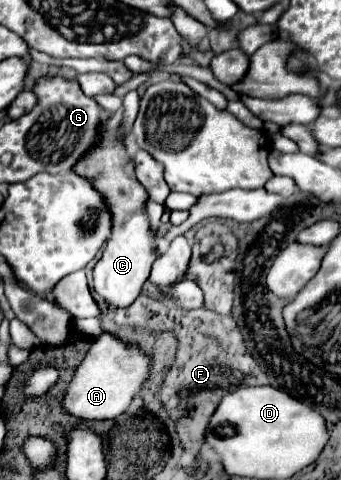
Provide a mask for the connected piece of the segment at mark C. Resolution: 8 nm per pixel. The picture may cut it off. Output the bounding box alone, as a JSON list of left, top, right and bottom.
[74,127,156,311]

